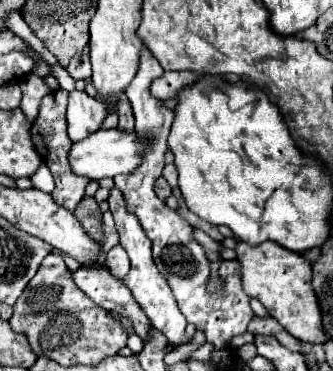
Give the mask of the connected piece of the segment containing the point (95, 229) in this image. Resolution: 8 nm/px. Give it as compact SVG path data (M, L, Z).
M85 196L85 198L77 204L77 208L75 208L73 214L77 216L77 220L79 220L81 226L85 228L85 232L87 232L95 242L101 242L101 240L103 240L103 212L99 210L99 204L97 204L95 198Z

